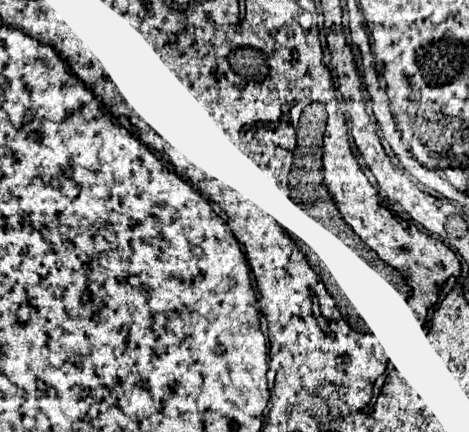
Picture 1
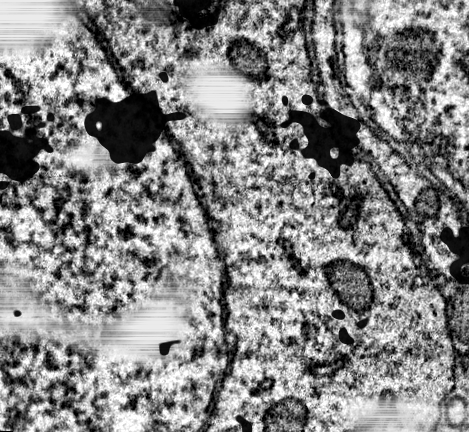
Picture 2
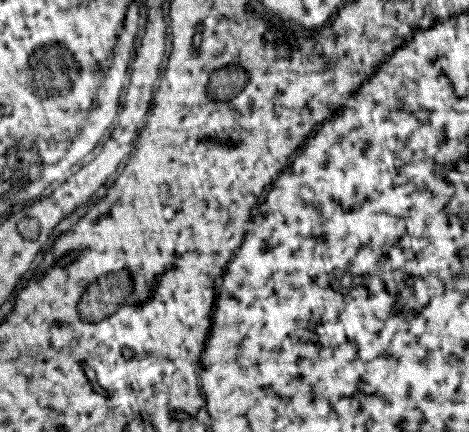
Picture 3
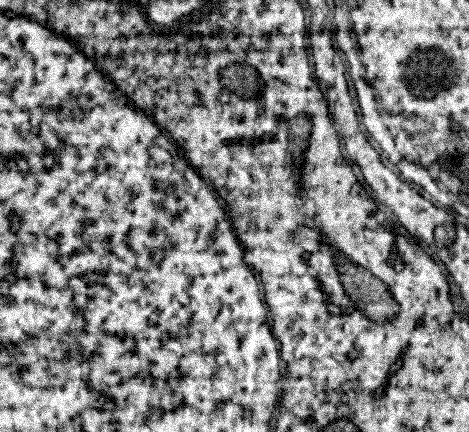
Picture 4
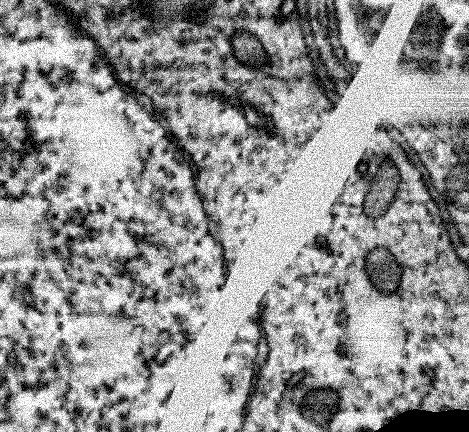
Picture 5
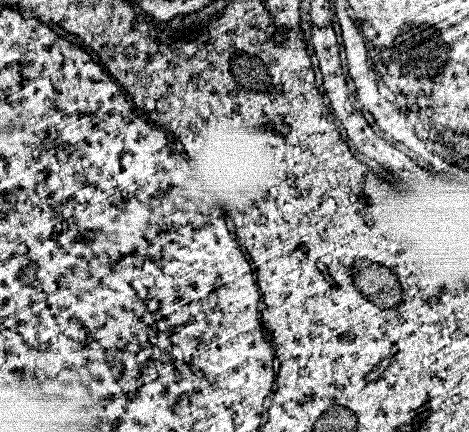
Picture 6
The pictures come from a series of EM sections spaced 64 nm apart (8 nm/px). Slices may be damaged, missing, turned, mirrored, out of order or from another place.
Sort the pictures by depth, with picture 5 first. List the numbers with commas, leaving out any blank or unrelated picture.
5, 2, 6, 3, 4, 1

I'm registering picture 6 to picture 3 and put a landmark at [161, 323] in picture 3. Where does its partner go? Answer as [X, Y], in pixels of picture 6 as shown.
[315, 308]

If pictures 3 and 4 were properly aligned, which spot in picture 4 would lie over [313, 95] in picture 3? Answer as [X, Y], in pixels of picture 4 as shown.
[165, 97]

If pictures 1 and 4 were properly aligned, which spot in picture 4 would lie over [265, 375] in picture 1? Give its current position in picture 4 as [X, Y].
[278, 363]

